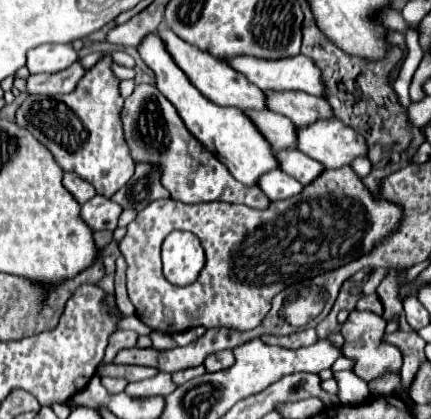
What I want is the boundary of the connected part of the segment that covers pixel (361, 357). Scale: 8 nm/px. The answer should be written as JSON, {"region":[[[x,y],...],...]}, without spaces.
{"region":[[[352,311],[346,319],[346,323],[342,325],[340,333],[344,335],[344,347],[342,347],[342,355],[348,357],[348,359],[354,359],[354,373],[364,379],[366,383],[374,377],[378,377],[380,373],[384,371],[400,371],[402,367],[402,355],[396,347],[392,345],[386,345],[382,341],[382,335],[384,335],[384,327],[386,327],[386,319],[376,315],[376,313],[370,313],[370,311]]]}

